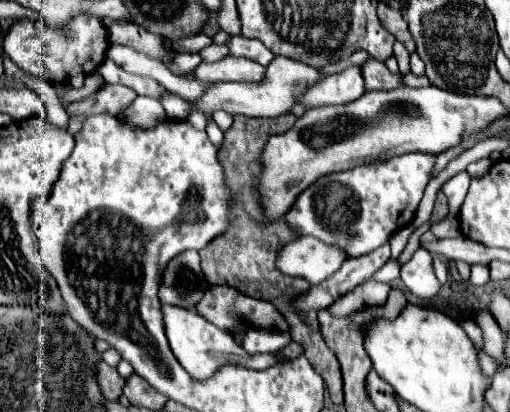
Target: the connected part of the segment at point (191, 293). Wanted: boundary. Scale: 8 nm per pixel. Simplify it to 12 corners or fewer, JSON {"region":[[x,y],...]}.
{"region":[[198,253],[168,263],[162,303],[192,309],[208,283]]}

